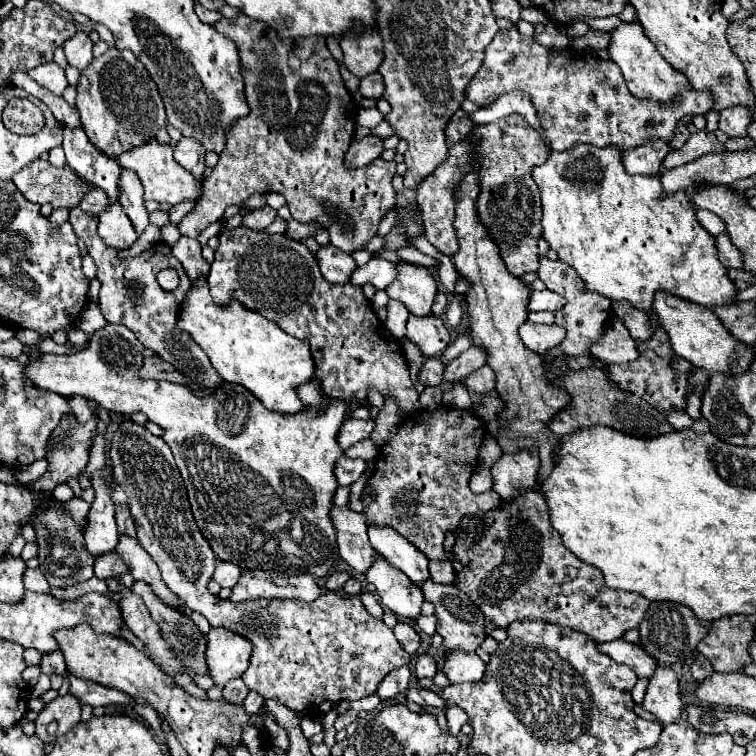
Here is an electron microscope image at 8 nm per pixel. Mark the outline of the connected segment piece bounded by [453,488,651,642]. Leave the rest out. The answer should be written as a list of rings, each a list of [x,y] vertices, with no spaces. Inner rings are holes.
[[[527,488],[521,496],[513,500],[501,500],[495,510],[487,510],[483,514],[465,516],[459,524],[461,530],[475,534],[475,544],[469,548],[469,564],[463,566],[461,572],[455,574],[453,584],[465,592],[475,606],[499,628],[507,628],[511,622],[521,618],[543,620],[549,624],[567,626],[581,634],[587,634],[595,642],[611,642],[621,638],[627,630],[637,628],[643,620],[645,610],[651,606],[651,600],[643,598],[641,594],[627,592],[627,590],[607,590],[603,574],[599,568],[581,562],[571,550],[561,546],[559,534],[551,530],[547,518],[547,504],[539,490]]]

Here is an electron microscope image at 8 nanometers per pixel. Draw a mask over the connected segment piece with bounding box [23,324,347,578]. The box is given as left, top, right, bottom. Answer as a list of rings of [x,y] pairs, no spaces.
[[[107,324],[91,336],[85,350],[73,356],[41,354],[39,358],[27,362],[23,374],[27,380],[31,380],[33,386],[41,390],[57,392],[63,396],[79,394],[95,400],[105,410],[123,416],[143,412],[149,422],[159,424],[165,430],[163,440],[169,444],[185,480],[193,516],[205,538],[209,538],[213,552],[221,560],[231,560],[241,568],[251,566],[279,570],[283,574],[313,574],[319,578],[325,578],[337,570],[347,570],[347,564],[337,552],[335,528],[329,520],[329,506],[333,504],[331,498],[337,488],[333,468],[335,460],[343,454],[335,438],[347,416],[347,404],[323,396],[317,378],[299,384],[295,390],[303,404],[303,410],[297,414],[265,410],[263,402],[257,400],[247,388],[229,382],[217,388],[217,392],[209,398],[195,398],[181,384],[137,378],[135,370],[143,364],[141,350],[143,344],[129,328]]]

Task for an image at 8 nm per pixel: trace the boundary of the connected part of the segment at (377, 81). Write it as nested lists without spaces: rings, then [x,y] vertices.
[[[379,72],[369,74],[367,78],[361,80],[359,90],[361,90],[361,94],[363,94],[365,98],[381,98],[381,96],[383,96],[383,90],[385,90],[383,76],[381,76]]]

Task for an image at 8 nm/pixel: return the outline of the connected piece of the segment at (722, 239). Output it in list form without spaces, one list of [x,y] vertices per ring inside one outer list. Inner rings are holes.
[[[725,232],[715,236],[715,248],[717,248],[717,254],[719,254],[719,262],[725,268],[741,268],[743,266],[743,256],[741,256],[739,248],[731,244],[731,240]]]

